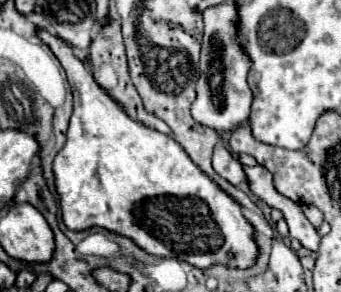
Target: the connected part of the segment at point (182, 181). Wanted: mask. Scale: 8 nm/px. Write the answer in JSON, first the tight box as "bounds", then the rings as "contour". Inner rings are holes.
{"bounds":[38,27,260,269],"contour":[[[44,27],[38,29],[38,37],[62,63],[74,95],[74,113],[70,117],[68,141],[54,159],[56,189],[60,195],[62,219],[66,227],[74,231],[104,227],[118,235],[130,237],[138,247],[156,257],[176,257],[178,261],[186,261],[198,269],[208,269],[218,263],[232,269],[252,267],[258,259],[260,247],[256,245],[254,225],[242,213],[240,203],[236,203],[198,165],[194,165],[178,141],[156,129],[148,129],[138,121],[132,121],[120,109],[120,105],[98,87],[88,65],[74,55],[72,47],[64,39],[52,35]]]}

